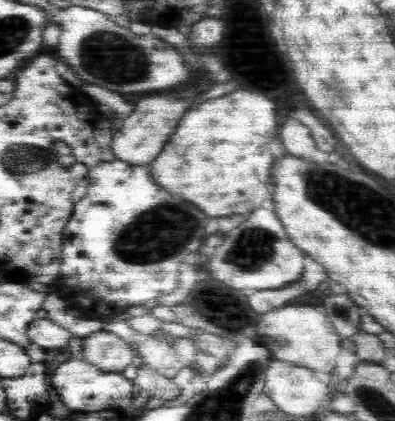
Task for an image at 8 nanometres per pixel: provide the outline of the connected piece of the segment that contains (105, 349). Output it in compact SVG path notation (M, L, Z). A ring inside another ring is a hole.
M103 330L84 338L82 348L80 358L105 372L122 372L136 355L128 342Z

